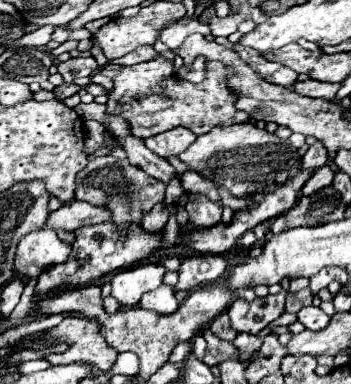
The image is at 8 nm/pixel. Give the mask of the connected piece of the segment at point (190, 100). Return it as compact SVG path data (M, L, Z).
M163 56L149 62L125 66L113 78L111 98L123 102L127 110L107 110L107 112L121 114L131 124L131 132L137 138L149 138L177 126L185 126L199 136L209 132L215 126L249 122L249 116L235 108L237 98L229 94L229 88L225 84L225 66L207 64L207 72L209 72L207 80L203 80L201 84L193 84L193 82L177 80L173 76L173 64Z

